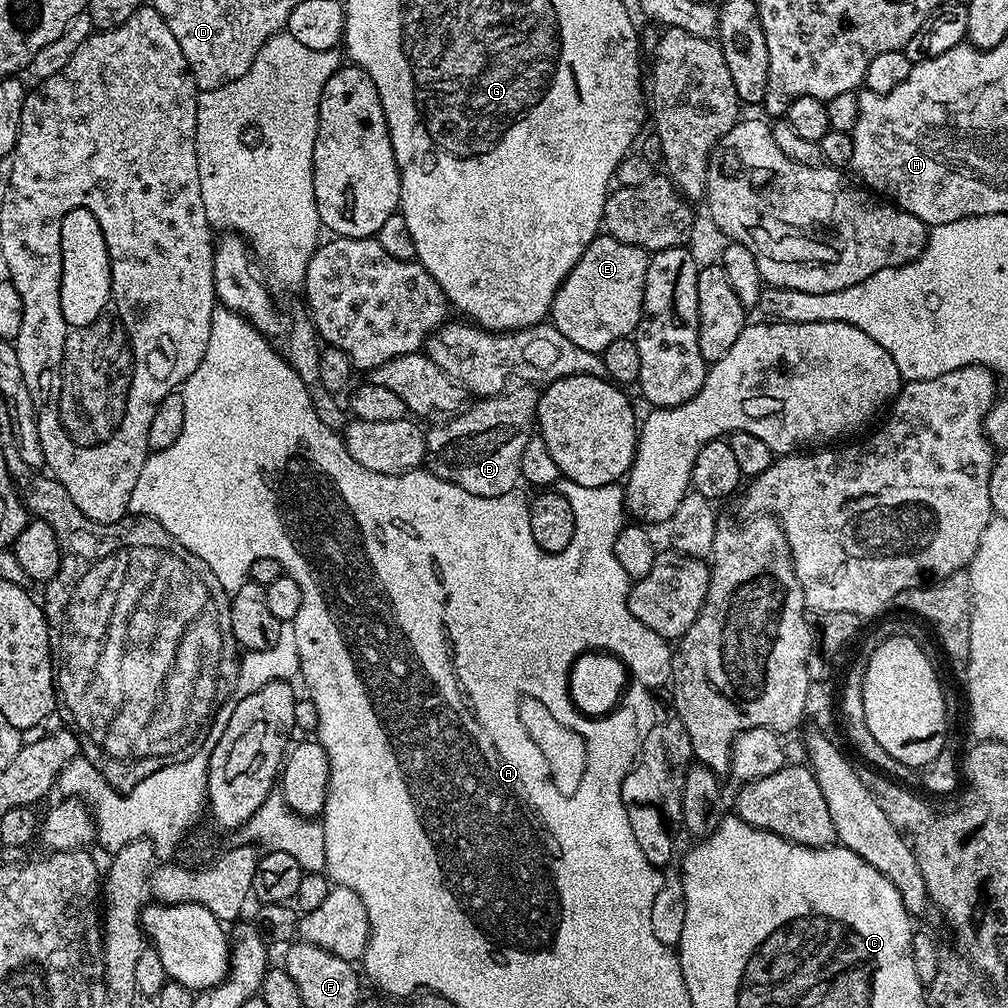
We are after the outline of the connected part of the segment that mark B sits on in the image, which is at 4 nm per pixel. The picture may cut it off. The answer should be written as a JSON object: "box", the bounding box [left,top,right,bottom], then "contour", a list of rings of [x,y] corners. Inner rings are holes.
{"box":[425,386,540,496],"contour":[[[516,386],[496,396],[473,401],[425,431],[427,471],[446,482],[462,486],[462,490],[475,496],[501,496],[515,492],[521,483],[522,450],[537,427],[536,407],[540,392],[532,386]]]}

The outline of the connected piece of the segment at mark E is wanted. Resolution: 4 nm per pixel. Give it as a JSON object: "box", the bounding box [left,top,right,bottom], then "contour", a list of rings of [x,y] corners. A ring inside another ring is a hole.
{"box":[551,234,649,353],"contour":[[[598,234],[586,246],[582,258],[560,283],[552,299],[551,323],[555,324],[574,346],[604,353],[610,342],[632,336],[644,315],[644,287],[649,253],[636,244],[618,242],[618,238]]]}

